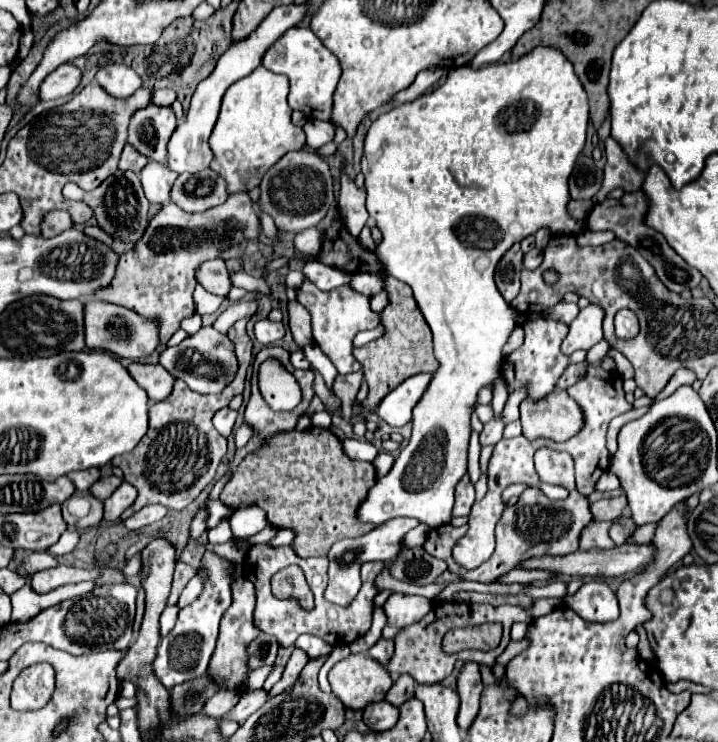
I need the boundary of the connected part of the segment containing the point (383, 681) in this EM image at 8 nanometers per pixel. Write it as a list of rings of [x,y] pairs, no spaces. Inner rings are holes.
[[[367,653],[349,655],[329,671],[333,695],[347,709],[365,709],[369,703],[383,701],[393,681],[387,669]]]

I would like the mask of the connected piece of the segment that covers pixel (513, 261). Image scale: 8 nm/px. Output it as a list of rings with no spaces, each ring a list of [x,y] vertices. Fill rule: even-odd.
[[[513,245],[497,263],[495,269],[495,283],[499,293],[507,303],[511,303],[519,293],[519,273],[523,267],[523,253],[519,245]]]

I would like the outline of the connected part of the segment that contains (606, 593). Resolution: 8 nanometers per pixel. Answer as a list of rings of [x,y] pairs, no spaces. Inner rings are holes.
[[[603,581],[581,585],[575,595],[563,597],[563,605],[573,609],[585,621],[613,621],[619,617],[617,597]]]

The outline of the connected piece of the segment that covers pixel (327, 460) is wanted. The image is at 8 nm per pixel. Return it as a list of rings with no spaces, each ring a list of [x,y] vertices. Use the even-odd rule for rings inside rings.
[[[309,427],[307,431],[279,431],[267,439],[255,453],[249,453],[233,471],[231,481],[221,491],[221,501],[233,509],[257,505],[267,513],[267,521],[275,529],[291,529],[295,533],[293,551],[303,557],[327,555],[331,545],[345,537],[365,535],[375,527],[357,519],[357,509],[365,501],[369,489],[375,485],[377,473],[373,463],[353,461],[343,453],[339,437],[331,429]]]

